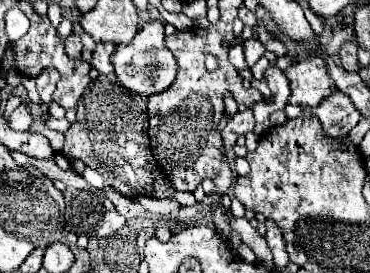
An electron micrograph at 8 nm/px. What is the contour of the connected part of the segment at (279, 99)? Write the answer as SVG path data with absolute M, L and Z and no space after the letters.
M271 65L271 67L265 69L263 79L267 81L267 85L271 89L271 101L269 101L269 105L273 107L273 111L285 109L287 107L287 97L289 97L289 81L283 75L283 71L277 69L275 65Z

